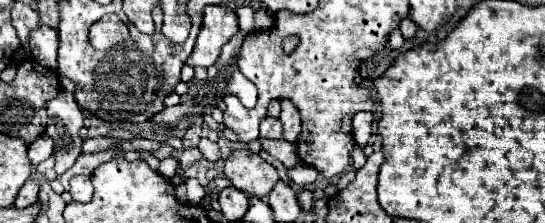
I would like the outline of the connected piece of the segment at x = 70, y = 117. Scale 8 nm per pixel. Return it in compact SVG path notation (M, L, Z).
M61 91L55 99L47 103L47 113L53 119L45 127L45 133L53 139L55 143L55 173L61 175L67 169L73 167L75 159L81 153L81 137L79 129L83 127L83 109L77 105L73 93Z

